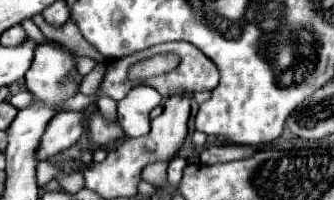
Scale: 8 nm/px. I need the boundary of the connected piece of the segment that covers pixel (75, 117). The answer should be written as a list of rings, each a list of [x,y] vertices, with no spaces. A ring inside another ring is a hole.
[[[60,112],[54,116],[42,136],[40,148],[38,148],[38,160],[50,160],[68,146],[76,144],[78,138],[86,132],[86,112]]]

